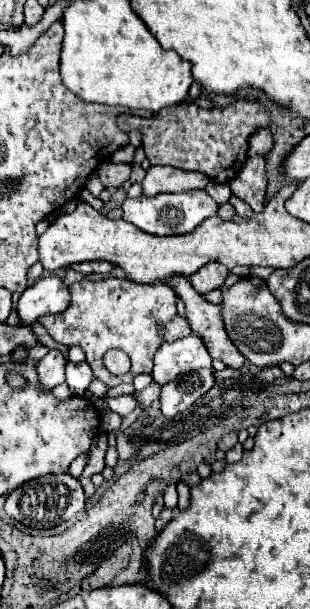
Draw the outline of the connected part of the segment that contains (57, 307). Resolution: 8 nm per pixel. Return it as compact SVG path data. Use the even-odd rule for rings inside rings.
M47 276L39 278L21 294L17 312L25 324L31 324L39 316L65 312L65 308L69 308L69 302L69 286L65 286L63 280L57 276Z

